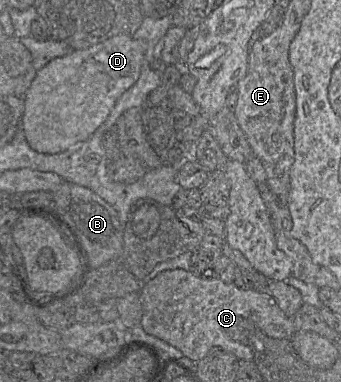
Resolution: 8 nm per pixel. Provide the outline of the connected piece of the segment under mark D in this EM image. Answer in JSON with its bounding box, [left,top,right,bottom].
[21,34,145,154]

